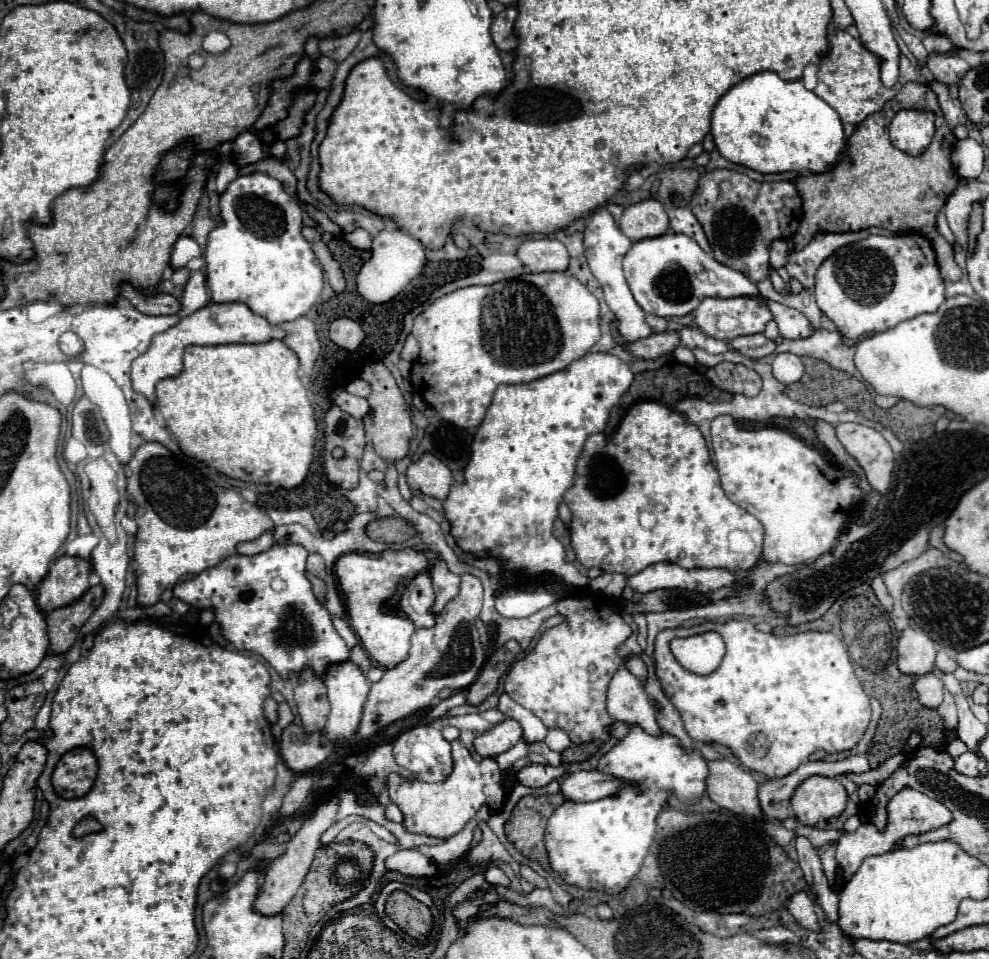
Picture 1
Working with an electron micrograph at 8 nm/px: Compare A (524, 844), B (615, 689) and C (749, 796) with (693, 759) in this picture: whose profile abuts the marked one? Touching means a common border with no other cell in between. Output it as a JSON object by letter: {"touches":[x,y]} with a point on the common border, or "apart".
{"A":{"touches":[544,835]},"B":{"touches":[646,731]},"C":{"touches":[707,776]}}

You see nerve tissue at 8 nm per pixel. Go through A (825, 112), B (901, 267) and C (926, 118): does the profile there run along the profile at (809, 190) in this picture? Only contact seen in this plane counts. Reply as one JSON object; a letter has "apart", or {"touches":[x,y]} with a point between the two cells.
{"A":{"touches":[832,167]},"B":{"touches":[931,245]},"C":{"touches":[902,149]}}

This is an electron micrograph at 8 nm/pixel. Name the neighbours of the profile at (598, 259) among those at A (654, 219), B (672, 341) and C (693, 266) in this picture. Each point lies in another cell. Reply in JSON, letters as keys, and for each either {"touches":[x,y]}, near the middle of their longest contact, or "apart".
{"A":{"touches":[624,233]},"B":{"touches":[638,339]},"C":{"touches":[627,281]}}

